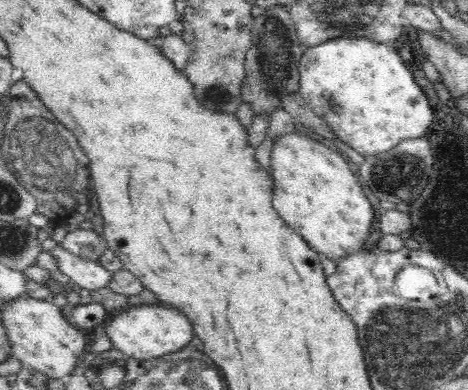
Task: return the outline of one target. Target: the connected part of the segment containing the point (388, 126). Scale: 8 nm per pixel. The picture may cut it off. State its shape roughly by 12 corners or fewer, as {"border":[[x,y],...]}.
{"border":[[392,44],[306,47],[298,93],[364,157],[433,105]]}

